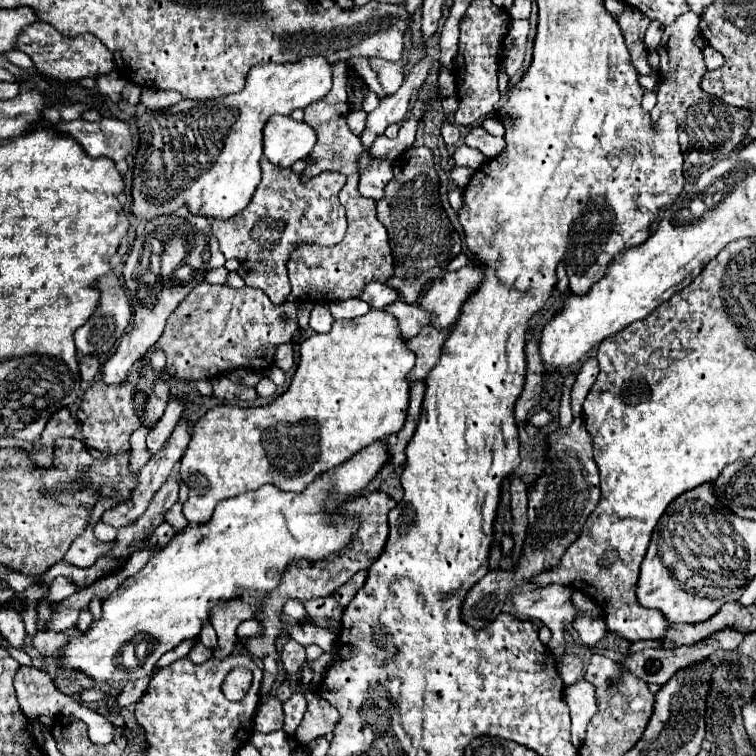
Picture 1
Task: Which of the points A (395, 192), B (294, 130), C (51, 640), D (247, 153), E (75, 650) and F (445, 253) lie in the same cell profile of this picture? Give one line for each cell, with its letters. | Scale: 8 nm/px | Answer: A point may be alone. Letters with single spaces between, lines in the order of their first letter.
A F
B
C
D
E

